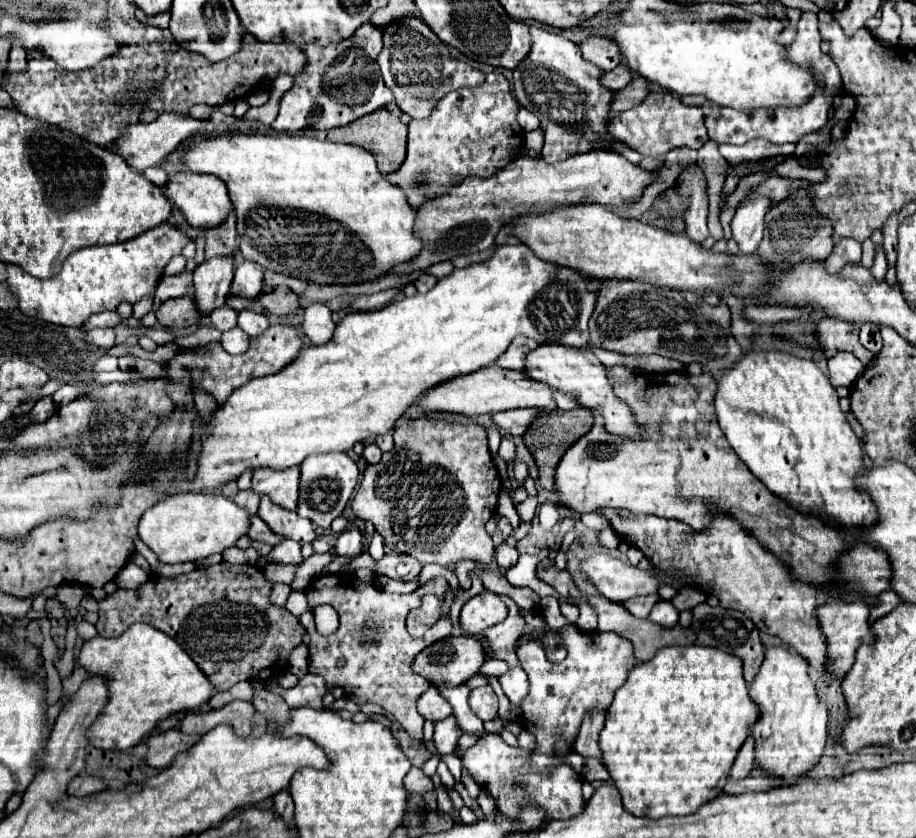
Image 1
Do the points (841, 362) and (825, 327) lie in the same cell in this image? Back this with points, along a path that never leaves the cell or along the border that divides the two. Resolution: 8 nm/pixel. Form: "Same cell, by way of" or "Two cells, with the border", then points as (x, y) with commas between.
Two cells, with the border (828, 358), (833, 357), (840, 351), (849, 351), (854, 353), (865, 366)

